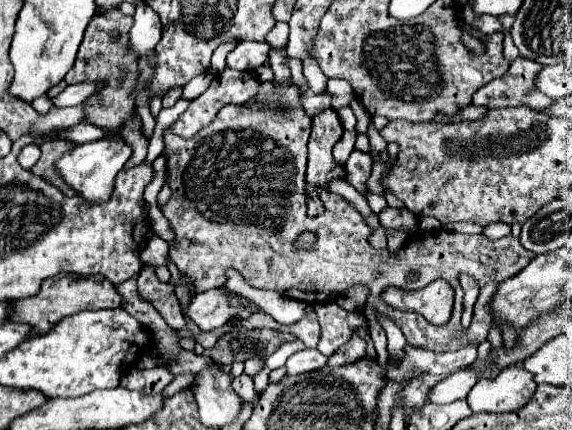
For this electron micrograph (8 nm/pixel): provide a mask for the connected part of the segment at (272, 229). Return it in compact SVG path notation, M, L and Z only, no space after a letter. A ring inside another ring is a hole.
M291 78L283 84L269 80L259 84L257 96L247 104L225 106L215 120L191 140L185 140L171 130L163 132L163 154L167 158L167 184L171 186L171 198L161 206L161 212L177 234L177 252L169 252L169 258L183 274L195 280L197 292L223 286L225 270L231 266L255 288L269 288L287 298L309 304L329 302L351 284L365 284L371 288L367 304L377 308L379 320L383 314L391 320L395 318L395 324L401 328L409 344L437 352L455 351L473 342L481 344L493 322L491 312L481 312L481 306L489 304L497 292L497 284L527 266L531 252L527 252L511 234L501 240L487 240L487 236L469 236L447 230L435 234L421 232L419 236L409 238L397 254L391 254L389 250L373 250L367 242L371 230L361 214L343 196L329 190L321 190L325 214L309 218L305 164L311 118L299 98L301 92ZM263 138L273 140L275 146L285 148L287 152L269 152L269 142L263 142ZM303 232L313 232L317 238L315 246L309 250L295 248L297 238ZM461 272L473 276L481 288L469 334L460 323L464 293L457 276ZM437 278L447 280L455 290L452 315L443 328L431 326L415 312L395 310L381 298L389 286L419 290Z

